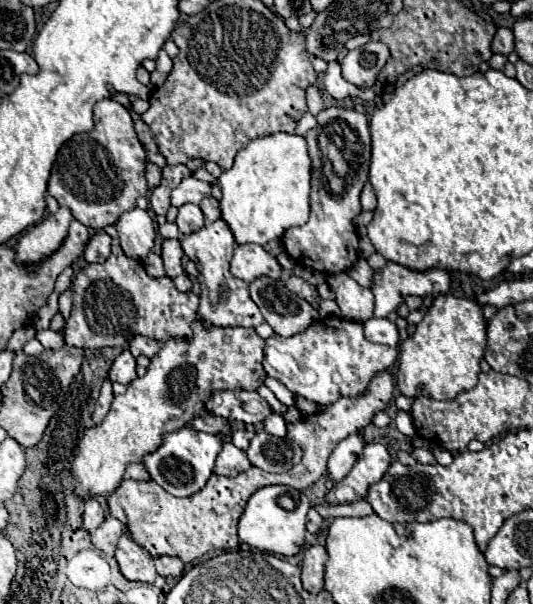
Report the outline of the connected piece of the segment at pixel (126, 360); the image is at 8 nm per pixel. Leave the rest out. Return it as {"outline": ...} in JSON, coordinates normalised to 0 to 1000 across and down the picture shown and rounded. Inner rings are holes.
{"outline":[[[233,581],[221,588],[206,608],[206,631],[221,631],[229,637],[240,637],[248,627],[255,627],[255,594],[244,581]]]}

